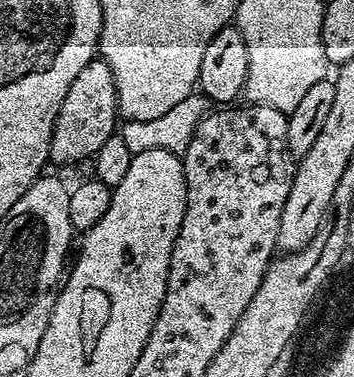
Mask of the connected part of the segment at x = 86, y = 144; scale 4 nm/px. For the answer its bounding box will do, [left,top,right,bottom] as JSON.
[49,59,118,165]

